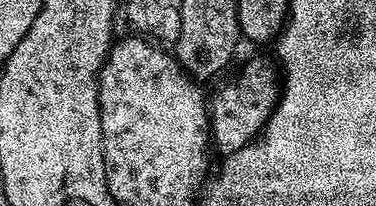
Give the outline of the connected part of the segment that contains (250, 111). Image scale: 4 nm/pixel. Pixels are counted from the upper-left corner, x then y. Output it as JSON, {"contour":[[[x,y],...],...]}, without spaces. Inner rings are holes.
{"contour":[[[272,58],[269,59],[247,60],[238,69],[234,79],[227,80],[213,96],[208,96],[209,137],[212,146],[217,146],[221,153],[245,147],[264,127],[266,119],[277,106],[277,100],[281,98],[282,78],[278,64]]]}

